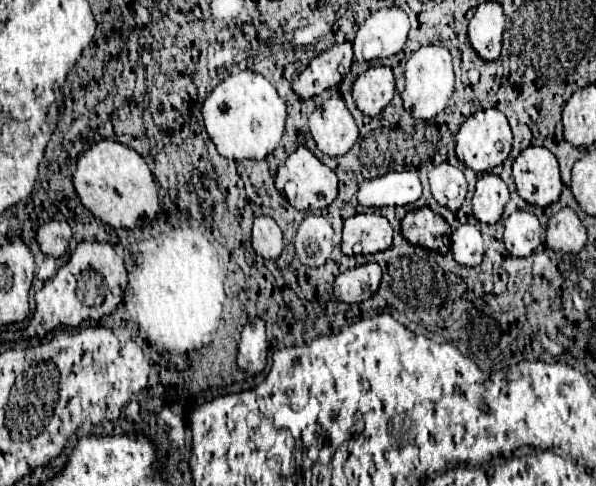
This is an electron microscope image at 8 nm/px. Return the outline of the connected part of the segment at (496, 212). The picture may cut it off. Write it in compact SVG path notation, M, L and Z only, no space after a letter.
M484 175L476 183L472 213L480 223L492 225L502 217L508 199L510 199L510 193L506 183L498 175Z

